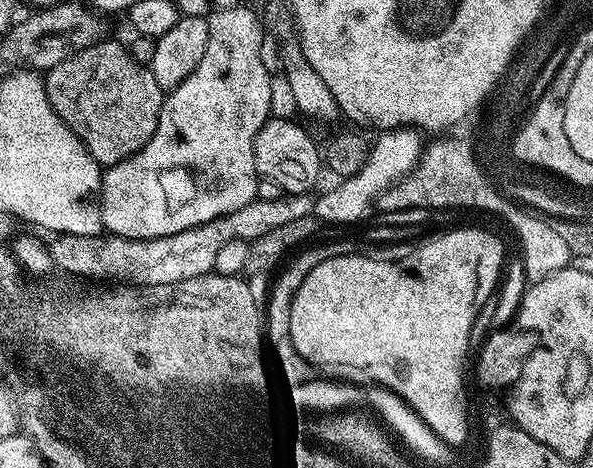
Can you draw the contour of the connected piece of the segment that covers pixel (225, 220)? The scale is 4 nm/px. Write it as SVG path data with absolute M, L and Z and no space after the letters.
M256 200L242 206L232 214L221 215L212 222L189 227L172 235L157 236L156 239L126 240L122 236L99 234L97 236L64 234L52 230L41 230L40 237L59 273L71 278L124 278L134 286L172 285L173 282L209 275L213 271L216 254L221 246L234 240L252 242L283 225L289 220L288 200L264 202Z

